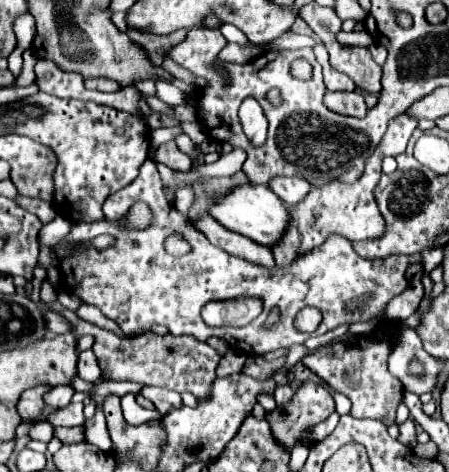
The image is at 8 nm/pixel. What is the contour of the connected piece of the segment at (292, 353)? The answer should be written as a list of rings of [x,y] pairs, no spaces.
[[[293,345],[293,347],[289,349],[289,353],[287,353],[287,361],[285,361],[285,367],[283,367],[283,369],[293,367],[297,361],[301,361],[303,355],[305,355],[305,345]]]

